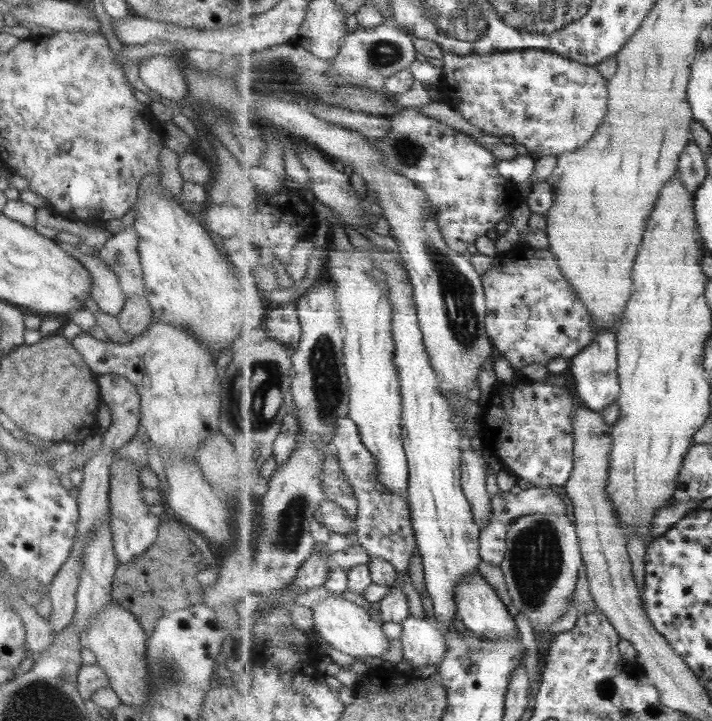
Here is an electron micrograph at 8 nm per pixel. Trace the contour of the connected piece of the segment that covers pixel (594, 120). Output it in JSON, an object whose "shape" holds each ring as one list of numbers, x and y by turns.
{"shape":[[522,50,522,51,509,51,485,54,453,54,452,52,445,52,443,58,443,82,440,86,440,94,443,96,444,101,461,111,461,114,477,128,480,128,485,134,498,136,506,140,513,140,522,144,529,152,540,154,540,156,554,156,560,159,565,153,578,152,583,148,600,129,601,123,607,116,609,110,609,80,607,80,599,70,598,65,583,64,581,61,574,61,570,58,565,58,560,54,555,54,550,50]]}

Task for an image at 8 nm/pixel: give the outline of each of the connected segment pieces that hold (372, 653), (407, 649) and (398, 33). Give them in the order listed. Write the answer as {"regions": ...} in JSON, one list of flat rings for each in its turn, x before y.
{"regions":[[[332,593,332,596,319,601,311,610,314,618,313,627,319,632,322,640,356,660,379,658,389,650,389,638,383,632,381,624,377,620,373,620,373,616,357,603]],[[411,616,402,625,403,657,410,662,412,670,436,666,439,671,449,650,448,640,441,628,433,628,427,620]],[[385,22,373,30,358,28,343,39,338,55,330,62,328,75,332,82,364,85,374,92,382,92,385,91,387,78,408,69,409,64,416,61,415,51,416,45,412,36,393,26,393,23]]]}

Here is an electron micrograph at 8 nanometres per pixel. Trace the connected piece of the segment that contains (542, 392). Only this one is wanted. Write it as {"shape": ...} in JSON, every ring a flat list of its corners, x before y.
{"shape":[[514,376,507,384,497,383,491,393,489,403,481,409,478,421,481,433,479,445,486,451,491,450,494,458,503,462,503,469,515,472,519,479,525,480,534,487,564,487,572,477,575,465,575,434,573,434,572,416,574,415,575,393,571,394,565,387,557,387,549,378,535,381]]}

